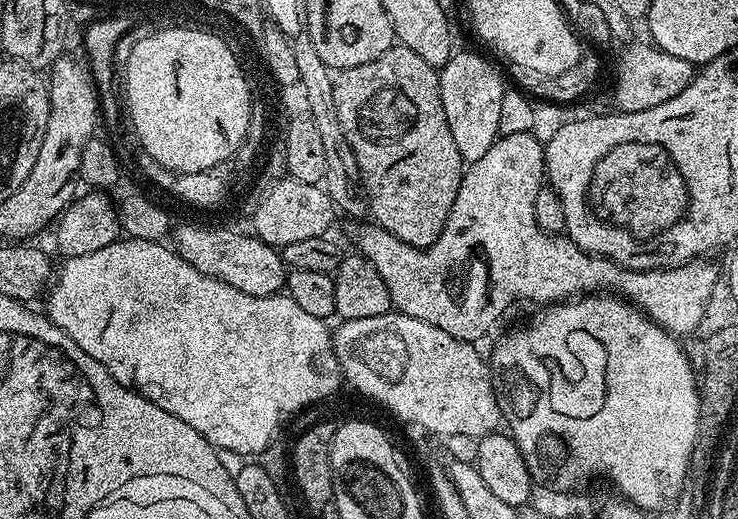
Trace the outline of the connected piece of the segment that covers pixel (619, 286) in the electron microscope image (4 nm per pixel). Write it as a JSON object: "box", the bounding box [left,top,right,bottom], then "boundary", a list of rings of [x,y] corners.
{"box":[358,131,716,342],"boundary":[[[531,131],[501,135],[482,158],[467,165],[458,198],[454,198],[444,229],[428,248],[410,246],[394,238],[394,234],[379,224],[364,222],[368,224],[360,228],[358,252],[372,263],[378,274],[382,274],[386,290],[390,290],[393,309],[410,318],[430,322],[430,326],[438,326],[438,330],[446,330],[450,338],[469,342],[480,342],[495,326],[496,319],[507,310],[508,304],[515,300],[533,300],[540,304],[536,306],[551,306],[601,290],[619,294],[635,304],[656,325],[677,338],[690,335],[703,322],[704,303],[716,288],[716,268],[711,259],[692,260],[676,268],[655,268],[653,272],[634,272],[604,256],[583,252],[567,235],[544,232],[534,222],[534,194],[538,187],[536,172],[544,172],[544,144],[538,142]]]}

